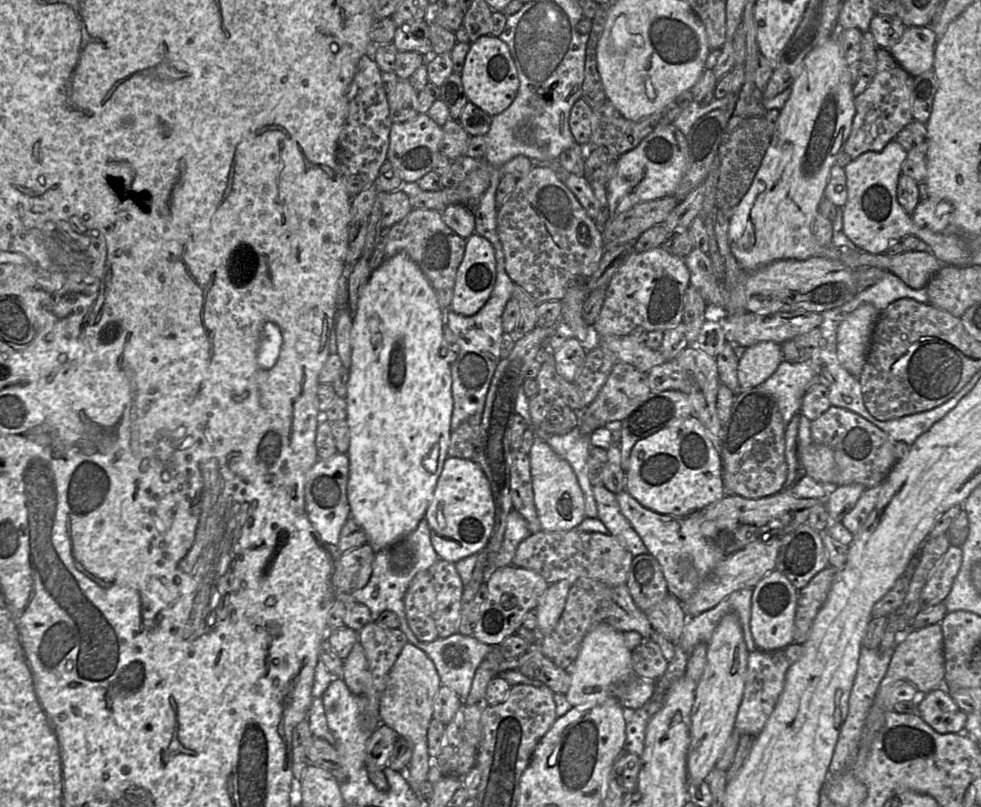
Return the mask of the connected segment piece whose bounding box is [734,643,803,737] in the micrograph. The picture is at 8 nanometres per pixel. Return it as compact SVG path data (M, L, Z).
M796 643L776 651L756 650L749 653L743 699L738 710L734 730L737 730L741 735L749 734L754 737L759 735L783 691L787 670L800 659L802 654L803 645Z

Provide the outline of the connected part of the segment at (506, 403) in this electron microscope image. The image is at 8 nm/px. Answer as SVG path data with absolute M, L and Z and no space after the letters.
M536 327L531 332L517 339L508 357L499 361L486 395L485 404L481 416L480 434L477 439L472 460L481 468L488 480L495 506L494 527L492 535L484 549L477 554L477 561L470 581L464 586L461 597L459 633L473 635L473 624L468 619L469 604L477 593L479 587L486 582L488 574L493 569L493 560L500 550L506 519L513 509L510 496L510 428L516 413L515 401L519 387L524 382L524 374L530 364L535 361L539 351L543 349L548 338L555 332L554 328Z

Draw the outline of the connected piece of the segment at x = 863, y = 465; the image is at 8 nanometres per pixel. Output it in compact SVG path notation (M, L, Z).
M831 406L819 418L811 421L811 440L832 449L837 465L835 486L861 484L866 489L881 485L897 459L895 443L890 436L857 413Z

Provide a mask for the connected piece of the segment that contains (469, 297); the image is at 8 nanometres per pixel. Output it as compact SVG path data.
M473 233L466 241L464 257L456 273L450 309L463 316L472 316L478 313L488 301L495 283L496 259L493 246L481 235Z

